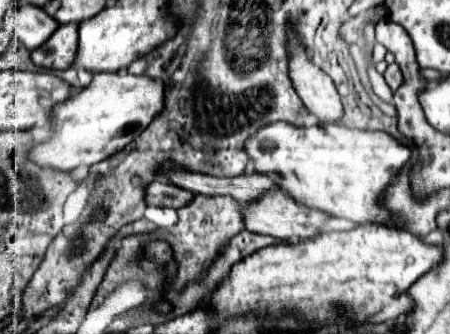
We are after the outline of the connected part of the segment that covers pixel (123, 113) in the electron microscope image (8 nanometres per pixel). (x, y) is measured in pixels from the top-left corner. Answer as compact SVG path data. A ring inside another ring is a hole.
M100 72L94 74L88 88L76 92L66 102L54 106L54 136L36 144L28 158L40 166L52 166L60 170L74 170L78 166L92 166L96 162L106 160L114 152L120 152L126 144L130 144L164 108L164 82L150 76L134 76L128 72Z

